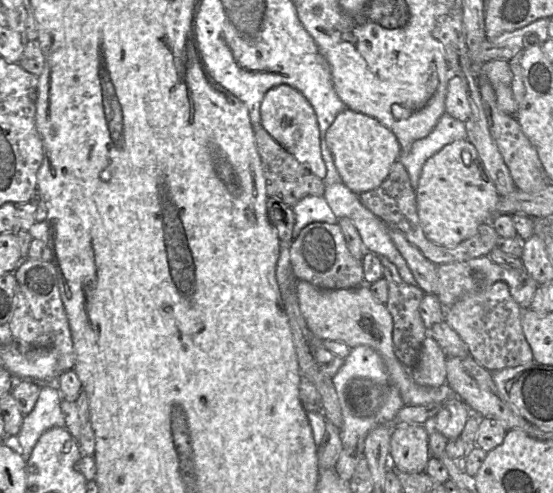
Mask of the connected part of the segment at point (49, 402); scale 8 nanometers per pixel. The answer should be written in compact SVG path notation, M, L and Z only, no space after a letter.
M42 387L33 410L24 417L17 440L20 451L27 462L40 436L54 427L65 427L61 410L62 395L58 388Z

